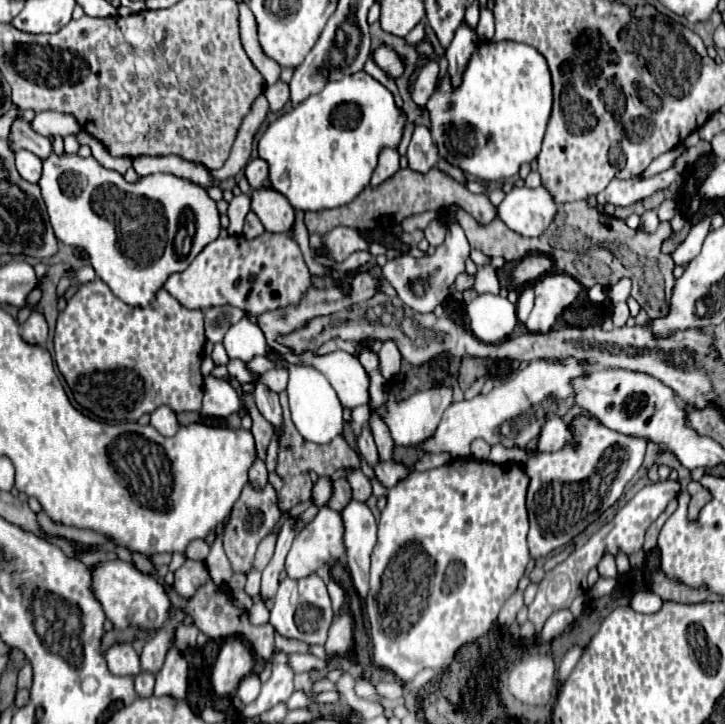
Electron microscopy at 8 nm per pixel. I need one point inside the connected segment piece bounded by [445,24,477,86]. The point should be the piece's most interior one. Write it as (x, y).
(463, 45)

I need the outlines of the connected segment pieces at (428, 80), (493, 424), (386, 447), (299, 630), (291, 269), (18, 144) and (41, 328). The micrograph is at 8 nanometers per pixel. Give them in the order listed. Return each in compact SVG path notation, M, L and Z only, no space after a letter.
M438 61L427 64L420 72L412 91L412 99L418 106L425 106L433 94L439 73Z
M575 358L563 362L535 360L527 368L513 370L511 376L489 394L451 404L435 436L423 442L421 448L425 452L449 452L453 458L469 457L470 444L477 438L483 438L487 444L503 444L505 448L525 448L537 438L547 416L563 416L575 406L571 380L585 370L587 366L579 364Z
M373 414L371 420L369 420L369 426L371 426L371 432L373 432L375 444L379 448L381 460L389 460L391 458L391 452L393 452L393 440L389 436L389 430L387 430L385 422L377 414Z
M311 574L307 578L299 578L299 580L285 578L279 584L277 596L273 598L269 622L285 638L299 638L309 644L323 646L327 642L327 632L333 622L333 610L331 610L331 600L329 600L325 582L317 574Z
M265 232L253 240L243 236L217 238L185 272L173 274L165 282L165 290L189 310L207 310L231 304L259 316L267 310L297 306L311 284L311 272L291 234Z
M15 120L13 128L11 128L11 142L13 142L13 150L19 148L27 148L31 152L35 152L41 160L49 158L53 152L53 144L49 138L37 134L31 124L27 124L25 120Z
M33 312L27 322L21 326L21 336L29 344L45 344L47 340L47 322L45 316L39 312Z

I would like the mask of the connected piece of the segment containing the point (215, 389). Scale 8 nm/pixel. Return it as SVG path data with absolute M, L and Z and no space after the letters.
M209 374L205 378L205 386L203 386L201 414L215 416L215 418L227 418L227 416L239 412L239 408L241 408L241 402L239 402L235 388L229 386L229 382L219 380L213 374Z

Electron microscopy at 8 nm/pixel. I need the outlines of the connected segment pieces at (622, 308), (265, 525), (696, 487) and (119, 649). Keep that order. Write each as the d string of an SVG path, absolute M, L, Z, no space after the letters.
M617 302L617 304L613 304L613 324L619 328L619 326L623 326L625 322L627 322L627 318L629 318L629 308L627 308L627 302Z
M267 482L267 486L255 490L251 484L247 484L239 496L239 500L235 502L229 520L223 524L223 548L225 554L233 566L233 572L241 572L247 576L247 584L245 584L245 592L249 596L257 596L259 594L259 582L261 582L261 572L253 568L253 558L255 558L255 550L257 544L269 536L277 522L281 518L281 510L279 510L279 502L277 502L277 492L275 488Z
M689 482L689 486L687 486L687 492L691 494L691 506L689 506L689 514L687 514L687 518L689 520L693 520L693 518L697 518L697 514L699 514L699 510L709 502L709 492L707 490L703 490L701 488L701 484L699 482Z
M115 644L105 654L107 668L115 676L135 676L141 672L139 654L133 650L131 644Z

